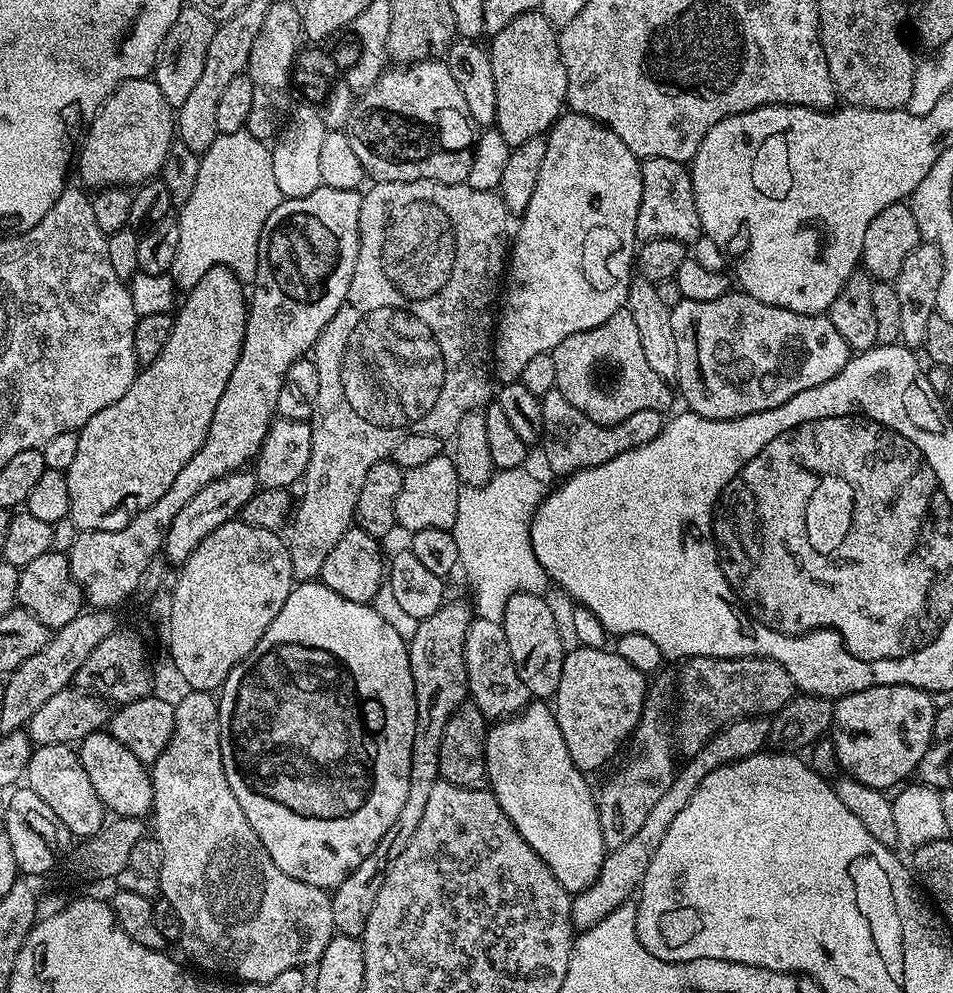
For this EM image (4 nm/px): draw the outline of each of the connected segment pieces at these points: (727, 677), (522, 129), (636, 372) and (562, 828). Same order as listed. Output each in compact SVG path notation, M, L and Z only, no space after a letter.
M693 656L685 659L683 663L679 665L680 668L680 681L675 681L674 692L678 697L680 695L680 728L678 724L678 736L684 739L685 753L691 754L697 752L705 742L709 740L718 730L722 730L730 722L735 720L745 720L748 716L763 716L765 718L771 717L773 714L780 712L782 706L786 706L793 698L794 685L790 674L782 665L773 660L766 660L762 656L741 656L740 659L735 660L734 658L718 658L717 656Z
M539 10L527 12L514 18L514 22L510 22L510 26L506 26L506 30L491 37L490 55L494 70L494 86L498 89L495 131L500 132L502 138L506 138L506 142L513 146L535 136L544 136L548 129L556 123L561 113L565 111L568 98L566 66L560 60L560 41L557 29L553 28L543 12Z
M621 310L602 326L570 334L552 351L555 391L562 393L570 406L578 406L586 418L599 424L617 424L638 410L664 412L672 404L669 381L658 378L642 355L638 326L634 326L631 312Z
M532 702L515 716L500 718L489 727L486 738L487 787L494 794L498 806L514 822L518 834L526 838L530 850L550 866L550 874L558 878L560 885L570 894L586 890L598 878L606 855L602 826L598 822L598 800L594 788L588 785L589 777L574 766L570 750L566 750L566 738L558 730L555 711L544 702Z

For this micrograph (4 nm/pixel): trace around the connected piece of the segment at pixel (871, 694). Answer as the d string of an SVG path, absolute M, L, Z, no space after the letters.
M875 684L872 688L858 690L857 692L850 693L848 696L839 697L834 704L834 718L832 719L832 727L830 729L830 739L834 747L836 747L838 762L840 763L841 769L843 769L847 775L851 776L853 780L862 782L871 788L892 790L897 786L903 785L905 781L907 781L909 777L915 773L918 762L922 762L922 754L926 754L926 750L932 747L934 743L932 731L934 730L934 718L936 717L936 710L937 708L932 705L932 697L929 695L929 693L923 692L923 690L920 688L906 686L905 684Z

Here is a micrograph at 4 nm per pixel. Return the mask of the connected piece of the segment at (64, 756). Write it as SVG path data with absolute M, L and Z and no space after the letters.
M41 744L33 747L32 757L28 763L26 786L58 814L62 826L71 832L73 837L87 838L96 836L106 823L106 809L90 783L86 770L82 770L80 757L67 744Z

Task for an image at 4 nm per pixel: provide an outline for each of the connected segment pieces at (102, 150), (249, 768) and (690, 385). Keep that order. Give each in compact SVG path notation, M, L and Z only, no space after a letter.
M155 79L127 80L106 98L79 145L79 183L88 190L145 184L163 173L173 142L174 110L162 98Z
M300 582L293 587L286 606L278 610L278 618L270 622L270 630L262 634L258 646L226 678L218 692L220 705L220 741L222 742L222 766L226 782L246 814L246 822L258 834L266 854L274 858L274 866L298 882L306 882L315 888L334 890L343 880L378 846L378 838L390 830L394 818L398 818L402 805L406 802L408 789L408 771L410 770L410 750L414 746L414 722L416 721L416 703L414 702L414 682L410 674L408 646L402 634L394 631L382 619L371 604L350 602L342 594L334 594L325 584L319 582Z
M729 290L722 298L714 298L714 302L694 302L684 299L678 302L678 306L672 308L670 326L674 326L674 346L678 346L678 374L675 383L680 384L680 392L688 403L685 405L702 418L711 420L733 420L782 406L790 402L794 394L802 394L802 390L810 390L814 386L822 386L822 382L830 382L830 378L837 376L850 358L848 343L842 338L842 334L838 334L838 330L834 330L834 322L830 322L827 315L794 314L794 310L782 310L778 306L758 302L758 298L746 295L743 290Z

